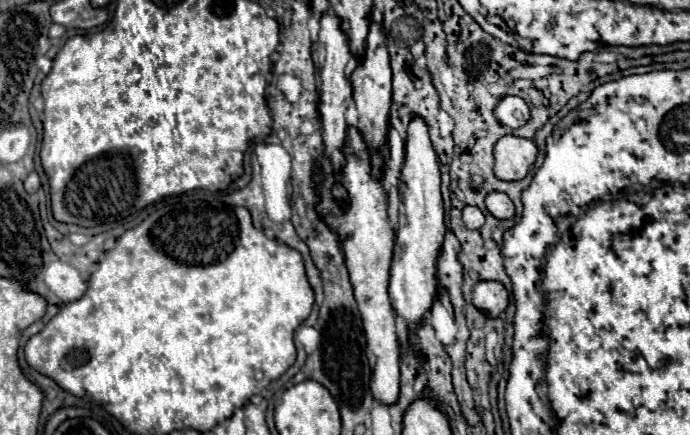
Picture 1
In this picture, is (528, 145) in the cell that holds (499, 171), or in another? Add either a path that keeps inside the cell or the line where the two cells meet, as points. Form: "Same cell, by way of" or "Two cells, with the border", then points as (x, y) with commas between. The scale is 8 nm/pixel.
Same cell, by way of (512, 156)

